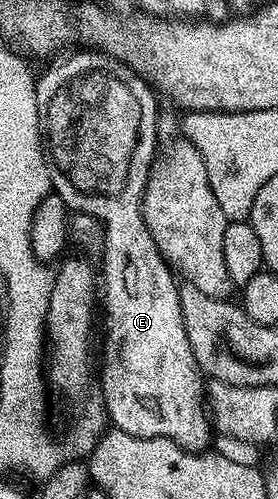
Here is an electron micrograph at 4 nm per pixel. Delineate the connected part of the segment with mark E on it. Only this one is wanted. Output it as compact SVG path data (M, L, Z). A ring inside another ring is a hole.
M101 50L86 51L90 52L74 52L71 56L64 57L63 60L55 59L50 62L55 62L55 64L48 65L43 70L42 76L40 72L34 89L36 90L36 106L38 107L38 125L42 131L42 146L46 153L46 163L50 166L50 182L53 191L66 203L67 209L94 217L100 225L101 231L106 231L102 236L102 272L100 268L100 280L104 285L104 292L106 288L106 353L102 356L102 400L106 403L104 412L109 423L111 420L114 423L111 425L119 432L163 436L169 440L175 440L187 452L201 452L211 447L210 432L212 433L212 421L208 415L207 405L204 403L204 384L202 388L204 373L198 367L192 346L188 342L184 317L181 313L180 294L178 293L179 281L174 281L175 273L172 271L171 265L167 264L165 258L160 254L160 250L142 217L142 195L146 193L146 179L149 176L156 149L160 144L157 134L159 97L156 95L155 89L141 76L137 76L127 64L120 63L114 56L109 56Z

